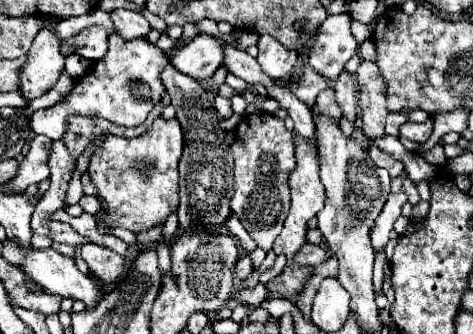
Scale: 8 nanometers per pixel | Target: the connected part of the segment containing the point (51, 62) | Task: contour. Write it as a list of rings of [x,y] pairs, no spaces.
[[[43,28],[33,40],[33,46],[27,52],[27,64],[21,72],[19,88],[23,96],[33,100],[49,92],[57,84],[63,68],[63,40],[51,28]]]

